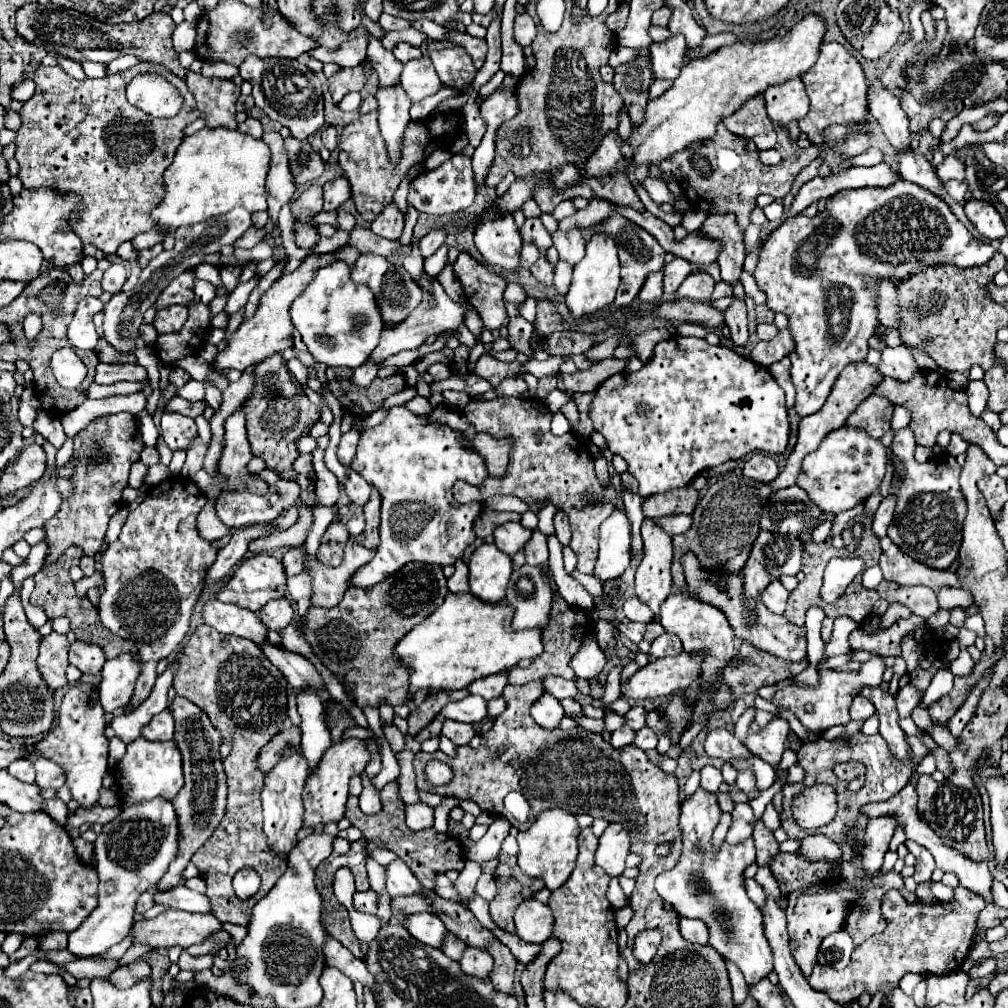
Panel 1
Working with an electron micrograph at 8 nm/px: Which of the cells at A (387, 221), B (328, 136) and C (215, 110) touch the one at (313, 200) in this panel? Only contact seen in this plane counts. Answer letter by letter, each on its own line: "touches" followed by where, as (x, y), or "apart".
A: apart
B: apart
C: apart

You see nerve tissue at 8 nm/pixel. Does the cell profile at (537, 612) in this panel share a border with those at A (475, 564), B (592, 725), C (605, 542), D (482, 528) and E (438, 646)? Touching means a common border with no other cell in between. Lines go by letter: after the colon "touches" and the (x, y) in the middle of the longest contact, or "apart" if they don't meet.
A: touches (507, 584)
B: apart
C: apart
D: apart
E: touches (512, 620)

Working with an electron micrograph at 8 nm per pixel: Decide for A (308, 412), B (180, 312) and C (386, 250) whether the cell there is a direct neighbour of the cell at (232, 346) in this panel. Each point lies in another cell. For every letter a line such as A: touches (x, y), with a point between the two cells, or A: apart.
A: touches (263, 359)
B: apart
C: touches (355, 248)

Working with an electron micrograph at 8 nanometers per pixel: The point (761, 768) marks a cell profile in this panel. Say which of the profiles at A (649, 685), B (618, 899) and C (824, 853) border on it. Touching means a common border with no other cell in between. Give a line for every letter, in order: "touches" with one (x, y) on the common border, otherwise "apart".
A: apart
B: apart
C: apart

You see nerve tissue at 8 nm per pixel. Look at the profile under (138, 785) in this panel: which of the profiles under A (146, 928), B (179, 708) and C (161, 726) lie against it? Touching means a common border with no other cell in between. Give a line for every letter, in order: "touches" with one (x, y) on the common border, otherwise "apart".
A: apart
B: touches (181, 766)
C: touches (156, 741)

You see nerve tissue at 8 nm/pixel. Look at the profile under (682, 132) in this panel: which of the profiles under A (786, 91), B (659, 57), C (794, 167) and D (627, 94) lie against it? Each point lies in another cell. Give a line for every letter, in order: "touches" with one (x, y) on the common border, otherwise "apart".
A: touches (780, 84)
B: touches (679, 73)
C: touches (691, 143)
D: touches (643, 115)

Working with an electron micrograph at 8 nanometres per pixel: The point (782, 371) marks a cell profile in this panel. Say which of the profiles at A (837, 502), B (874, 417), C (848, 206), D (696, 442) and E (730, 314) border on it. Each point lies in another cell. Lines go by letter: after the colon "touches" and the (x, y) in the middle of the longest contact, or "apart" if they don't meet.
A: apart
B: apart
C: touches (791, 380)
D: touches (779, 385)
E: apart

